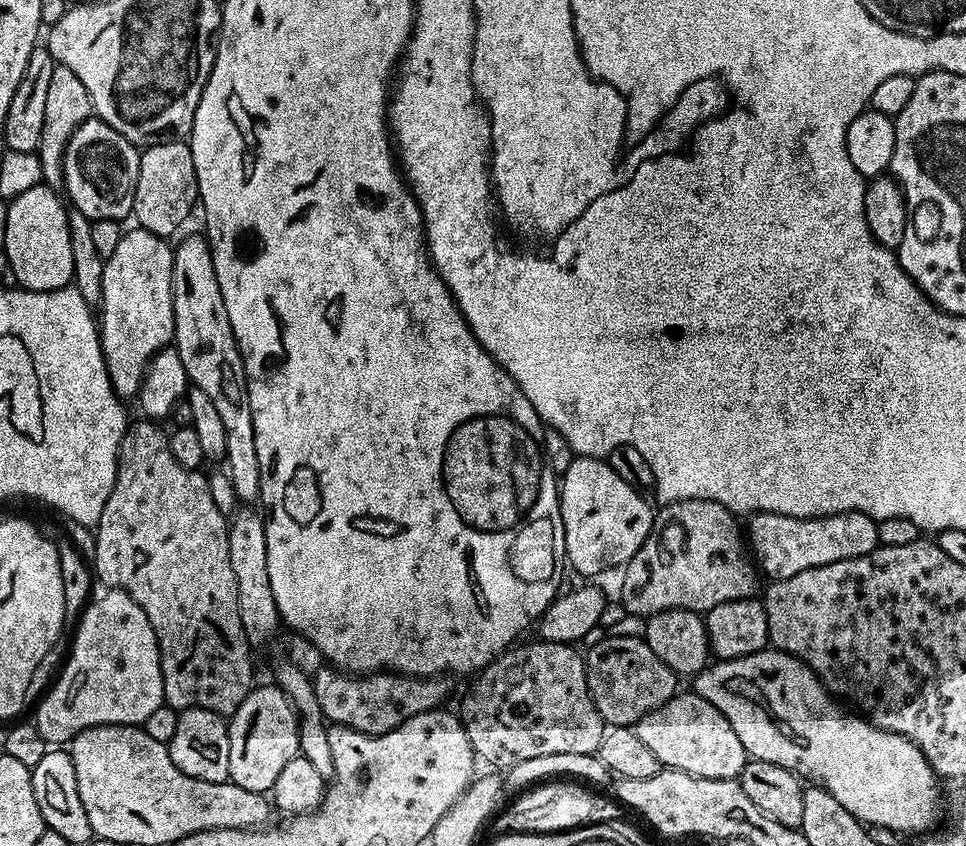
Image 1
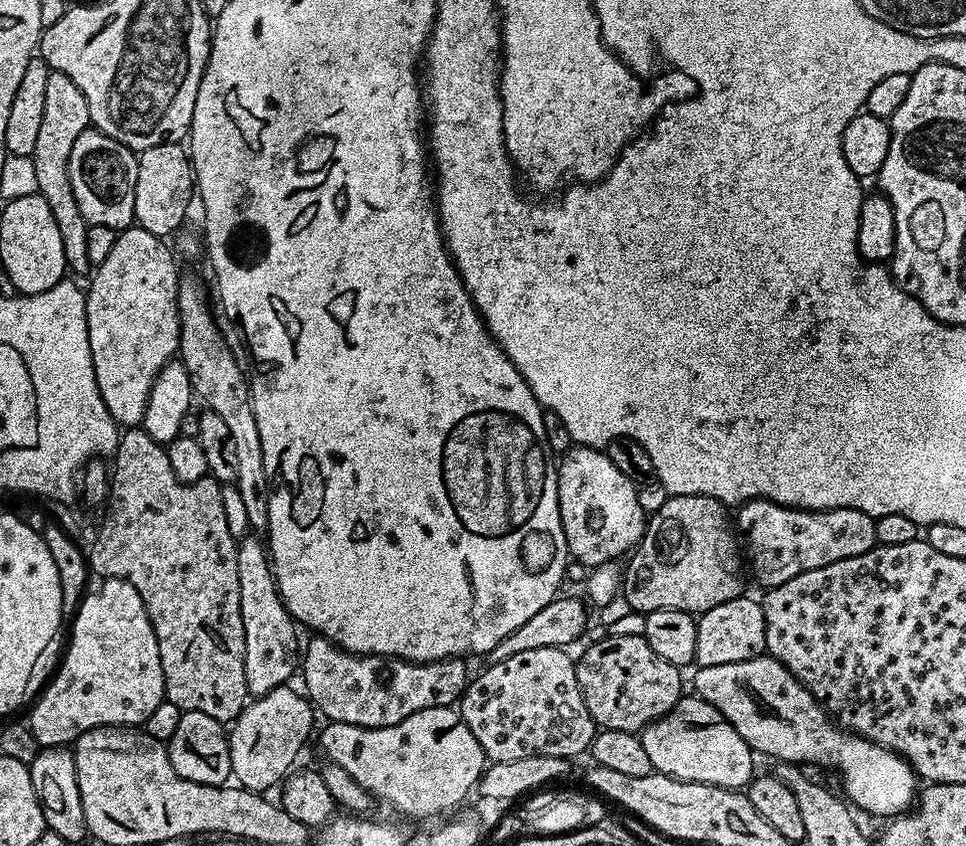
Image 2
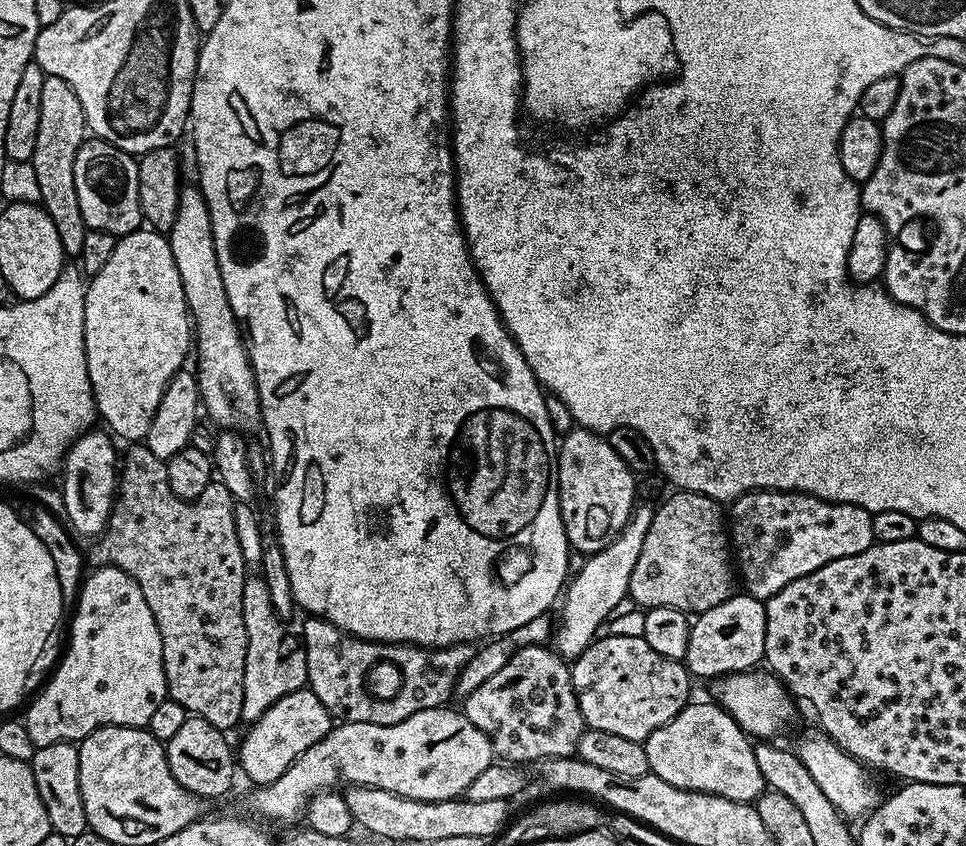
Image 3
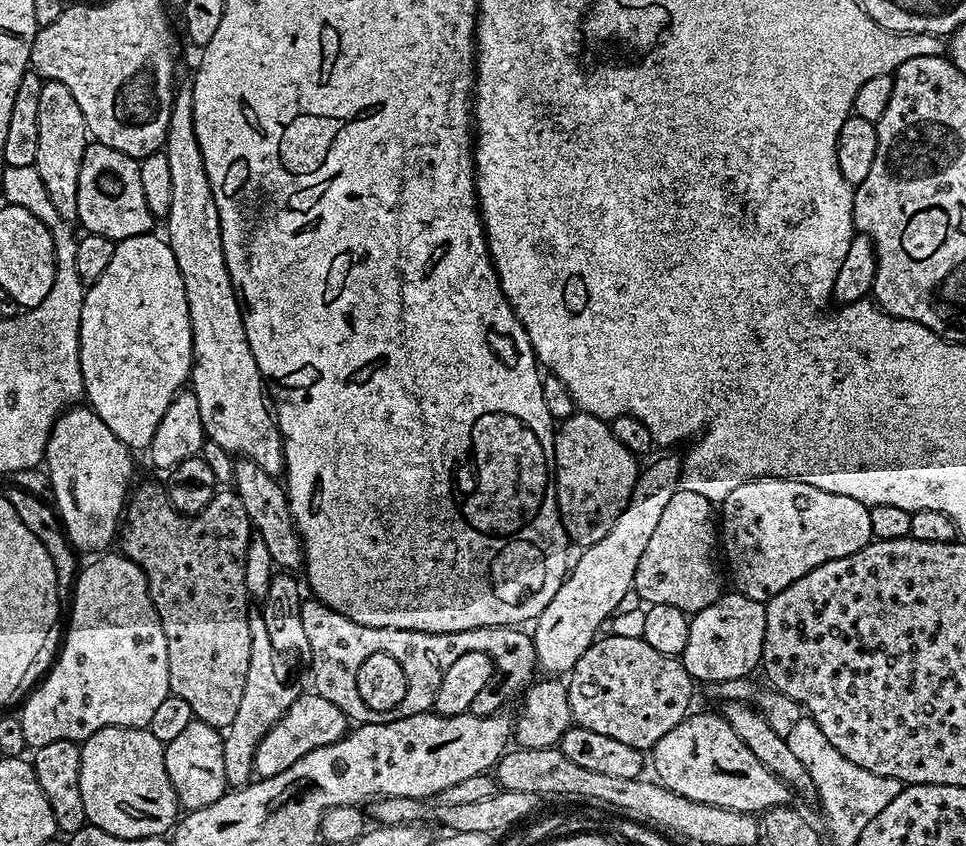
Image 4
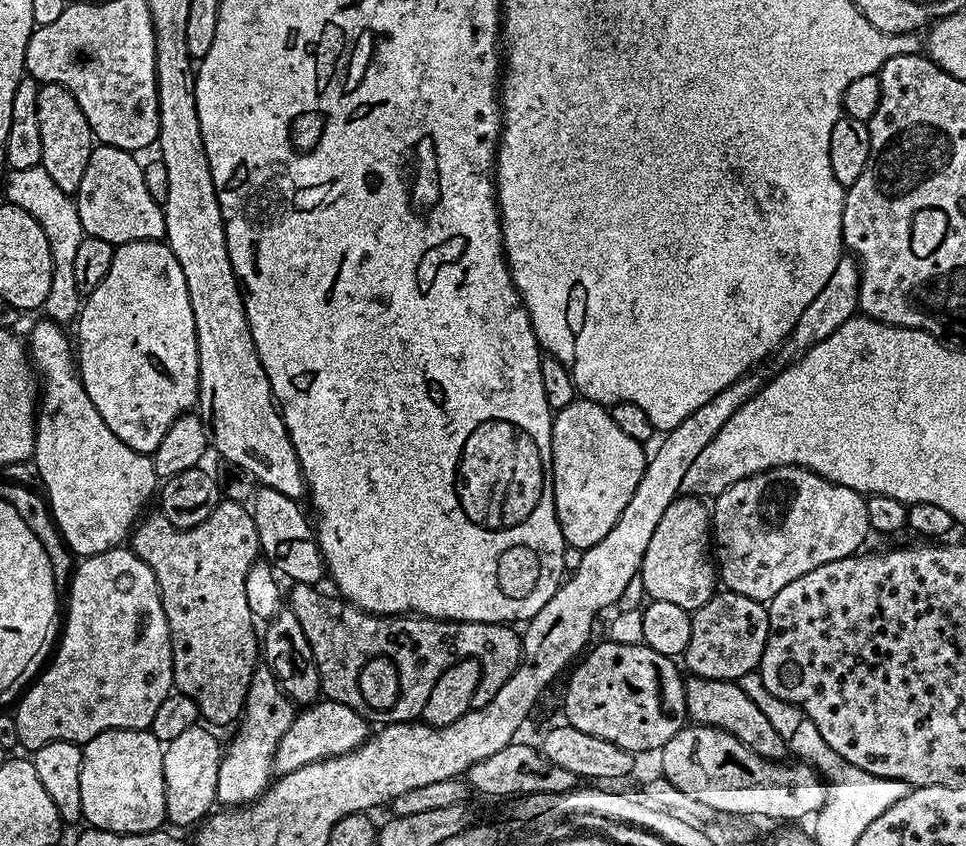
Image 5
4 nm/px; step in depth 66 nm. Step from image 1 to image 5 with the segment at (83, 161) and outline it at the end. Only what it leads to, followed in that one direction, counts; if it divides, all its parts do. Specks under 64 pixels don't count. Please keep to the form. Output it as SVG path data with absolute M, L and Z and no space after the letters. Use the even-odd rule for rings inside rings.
M97 143L92 149L90 154L90 162L86 162L86 174L82 174L82 182L80 183L80 188L74 194L74 199L76 202L76 209L78 210L78 218L82 222L84 227L85 236L93 236L94 238L102 238L106 242L110 242L114 246L119 246L121 244L129 244L130 242L138 242L139 240L164 240L164 210L159 203L156 202L154 198L151 197L150 192L147 190L146 178L144 177L144 169L142 167L141 161L138 162L137 157L131 152L122 150L121 148L115 148L109 144Z

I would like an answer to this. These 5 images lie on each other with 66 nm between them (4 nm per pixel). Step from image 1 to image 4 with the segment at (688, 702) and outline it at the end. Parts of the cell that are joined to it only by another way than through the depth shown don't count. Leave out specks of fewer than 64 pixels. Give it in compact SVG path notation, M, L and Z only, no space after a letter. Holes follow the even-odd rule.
M700 712L685 716L682 722L678 722L678 726L674 726L674 730L670 730L670 734L662 734L662 738L658 738L658 742L650 749L650 768L656 771L655 779L663 784L665 788L670 789L674 794L678 794L682 798L690 798L694 802L702 802L703 804L713 804L714 806L722 806L726 810L738 810L739 812L751 812L753 814L763 814L768 809L787 805L789 803L788 795L790 789L788 785L783 784L774 774L770 774L770 770L766 770L766 766L762 766L762 762L758 762L758 758L754 758L754 754L750 750L750 746L746 746L746 742L742 742L742 738L738 738L738 734L734 734L734 730L726 721L723 715L712 712Z

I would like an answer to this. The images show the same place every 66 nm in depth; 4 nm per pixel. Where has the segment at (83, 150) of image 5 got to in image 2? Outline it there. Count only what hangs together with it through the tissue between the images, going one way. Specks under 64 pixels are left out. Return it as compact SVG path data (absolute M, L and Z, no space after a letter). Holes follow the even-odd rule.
M49 71L46 78L46 98L43 104L42 123L31 156L38 178L38 195L50 202L54 210L54 222L62 233L62 250L66 250L67 271L87 273L93 267L86 250L86 230L89 222L78 210L78 198L74 198L74 186L70 186L70 154L74 141L90 127L90 106L86 106L86 94L74 86L70 78L61 72Z

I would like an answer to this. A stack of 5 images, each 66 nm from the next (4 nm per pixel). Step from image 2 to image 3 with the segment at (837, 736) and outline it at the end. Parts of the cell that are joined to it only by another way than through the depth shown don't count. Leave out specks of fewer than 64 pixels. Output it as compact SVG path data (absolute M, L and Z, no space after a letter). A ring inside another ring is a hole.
M760 671L732 672L729 676L715 677L711 681L711 699L726 709L749 737L776 738L779 732L787 730L788 723L795 718L797 705L794 703L792 693L784 687L782 681L773 676L771 671Z

